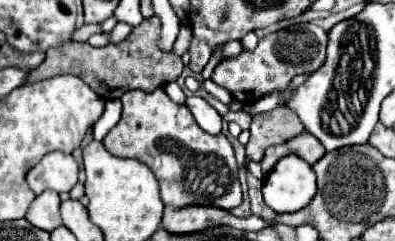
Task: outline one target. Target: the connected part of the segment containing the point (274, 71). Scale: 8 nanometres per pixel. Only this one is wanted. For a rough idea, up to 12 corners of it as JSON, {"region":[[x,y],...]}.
{"region":[[312,22],[264,36],[212,80],[254,104],[318,70],[328,34]]}

